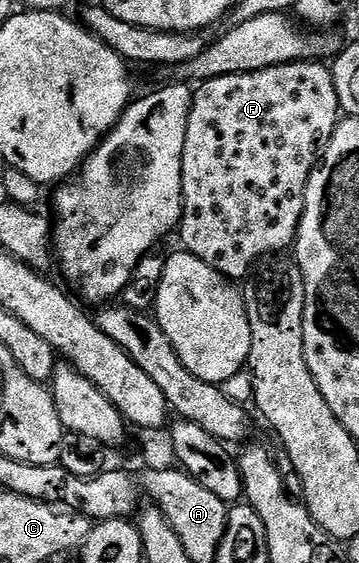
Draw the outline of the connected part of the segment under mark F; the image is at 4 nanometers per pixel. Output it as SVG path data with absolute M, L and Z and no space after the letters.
M299 62L291 64L274 65L258 72L238 73L226 77L214 77L199 83L193 89L194 101L186 127L184 138L184 154L182 155L182 232L181 247L191 252L196 258L208 262L227 278L245 277L252 265L259 258L267 254L282 254L293 249L294 240L298 236L298 223L304 210L306 201L306 187L308 178L312 174L315 164L320 159L320 149L334 133L340 119L340 109L336 98L336 82L334 73L322 62Z

